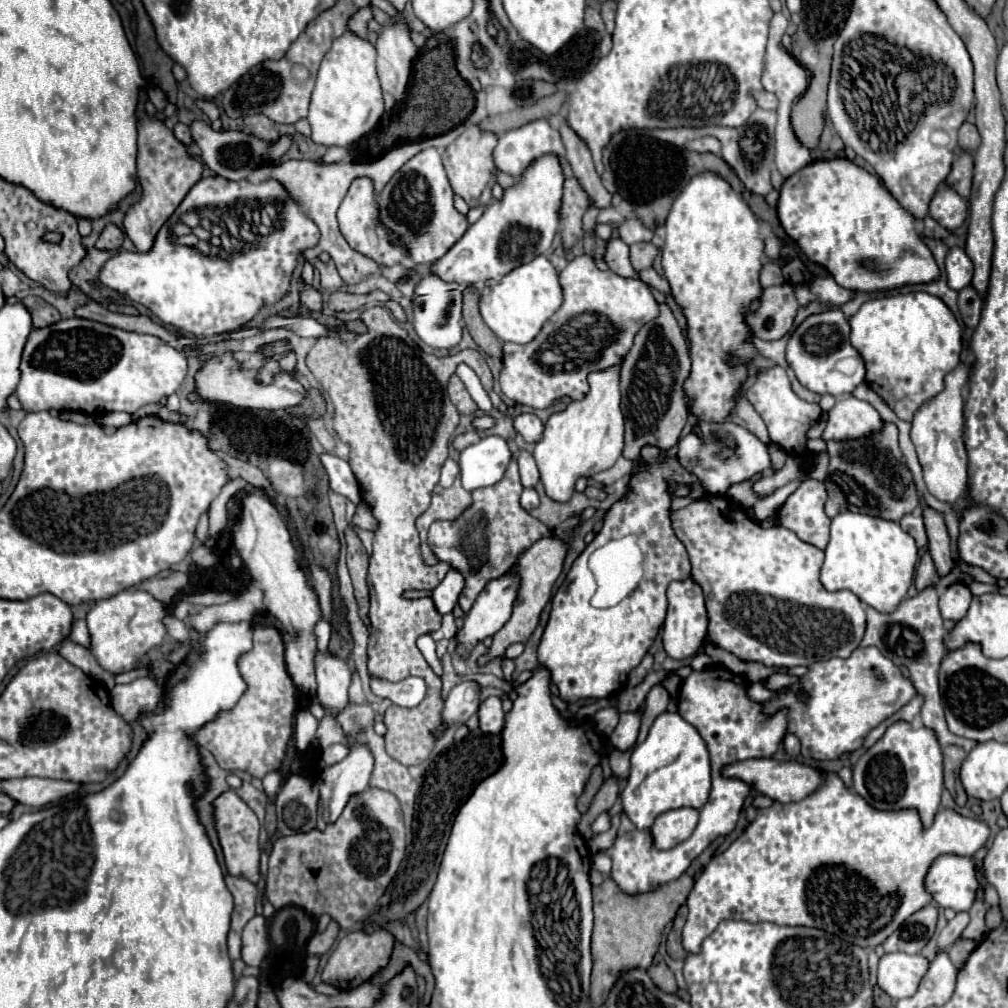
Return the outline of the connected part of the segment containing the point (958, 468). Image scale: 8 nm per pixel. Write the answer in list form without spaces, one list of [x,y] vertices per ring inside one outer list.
[[[959,363],[959,367],[949,371],[945,377],[945,389],[933,401],[925,403],[915,413],[913,423],[911,423],[911,439],[917,447],[917,455],[923,467],[927,489],[933,497],[937,497],[939,501],[947,501],[947,503],[955,503],[967,489],[967,449],[963,443],[963,395],[961,393],[963,393],[963,387],[967,385],[969,375],[971,375],[971,363]]]

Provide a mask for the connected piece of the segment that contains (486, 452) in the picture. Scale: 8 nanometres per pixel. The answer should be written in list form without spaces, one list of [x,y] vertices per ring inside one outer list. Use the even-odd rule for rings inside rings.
[[[499,435],[483,437],[479,443],[465,447],[459,457],[463,487],[473,491],[479,487],[495,485],[507,471],[509,461],[509,443]]]

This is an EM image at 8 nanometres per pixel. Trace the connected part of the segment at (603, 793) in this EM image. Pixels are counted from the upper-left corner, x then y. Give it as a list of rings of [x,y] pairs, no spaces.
[[[609,777],[603,787],[599,789],[599,793],[595,795],[589,811],[583,815],[581,823],[579,823],[579,833],[585,837],[585,839],[591,839],[593,837],[593,831],[591,831],[591,823],[603,813],[603,811],[609,811],[613,807],[613,803],[617,801],[619,797],[619,785],[617,785],[617,779],[615,777]]]

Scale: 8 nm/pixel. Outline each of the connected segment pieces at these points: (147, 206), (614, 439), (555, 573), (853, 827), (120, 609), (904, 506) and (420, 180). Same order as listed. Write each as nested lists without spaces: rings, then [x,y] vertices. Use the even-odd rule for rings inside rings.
[[[139,119],[139,155],[137,155],[139,181],[143,185],[143,199],[133,205],[123,221],[127,237],[139,251],[149,251],[155,243],[155,235],[163,223],[173,215],[189,189],[201,179],[203,163],[189,157],[187,149],[175,139],[175,135],[163,125],[161,119]]]
[[[621,365],[607,367],[587,375],[589,393],[579,401],[571,401],[565,411],[551,415],[545,423],[543,437],[535,443],[533,457],[541,473],[541,483],[553,501],[567,501],[577,477],[591,477],[593,473],[609,469],[623,453],[625,419],[621,413],[619,367]]]
[[[549,535],[549,537],[543,537],[539,539],[537,543],[533,543],[515,563],[515,571],[519,573],[521,577],[521,587],[519,587],[519,597],[513,605],[513,615],[511,619],[503,625],[501,631],[497,631],[493,635],[493,645],[489,649],[489,653],[485,657],[479,659],[479,663],[487,663],[489,659],[493,657],[503,657],[505,655],[505,649],[511,645],[511,643],[525,643],[529,639],[529,635],[535,631],[537,623],[539,623],[539,615],[543,611],[543,607],[547,605],[547,601],[551,599],[551,589],[553,589],[553,583],[557,581],[561,569],[563,569],[563,561],[565,561],[565,555],[569,551],[569,541],[563,541],[559,539],[557,535]]]
[[[827,773],[827,779],[825,783],[809,797],[805,797],[803,801],[797,801],[797,803],[773,803],[771,807],[767,809],[759,809],[757,811],[757,817],[753,823],[749,823],[749,827],[745,829],[745,833],[741,837],[737,837],[723,853],[715,855],[709,865],[703,869],[703,873],[699,875],[699,879],[695,881],[691,893],[689,893],[689,899],[687,899],[687,905],[689,905],[689,915],[687,915],[687,921],[685,921],[685,927],[683,927],[683,947],[685,951],[689,953],[699,953],[701,951],[701,943],[705,937],[709,937],[715,927],[725,921],[725,919],[733,919],[733,921],[749,921],[749,923],[761,923],[761,921],[769,921],[769,923],[775,923],[775,925],[791,925],[791,927],[815,927],[815,929],[823,929],[827,933],[833,933],[837,937],[843,937],[847,939],[849,943],[855,943],[859,947],[877,947],[879,943],[883,943],[909,915],[913,915],[915,911],[923,909],[925,905],[931,903],[931,895],[925,891],[923,887],[923,877],[929,869],[929,865],[933,863],[933,859],[937,859],[939,855],[945,855],[945,853],[955,853],[955,855],[965,855],[965,857],[973,857],[987,841],[989,837],[989,827],[977,819],[967,819],[967,817],[961,817],[949,809],[943,809],[935,815],[935,821],[929,829],[923,829],[921,827],[921,819],[917,815],[915,809],[905,809],[905,811],[877,811],[873,809],[863,797],[859,797],[857,793],[853,793],[851,789],[847,789],[843,785],[843,781],[837,777],[837,773]],[[901,895],[901,901],[889,901],[889,897],[897,897]]]
[[[127,589],[111,599],[97,601],[87,613],[87,627],[91,633],[91,653],[97,657],[99,665],[109,673],[131,671],[143,655],[149,655],[167,637],[167,627],[163,619],[167,617],[167,607],[143,589]]]
[[[885,423],[885,429],[879,435],[871,435],[855,441],[827,441],[829,449],[829,473],[825,479],[829,499],[825,511],[829,517],[835,517],[839,511],[855,511],[887,521],[899,521],[903,515],[909,515],[919,505],[913,477],[901,457],[897,443],[897,427]]]
[[[429,147],[409,159],[385,185],[379,195],[379,211],[383,223],[399,233],[407,247],[409,257],[419,265],[431,265],[441,259],[467,231],[467,217],[453,207],[453,191],[437,149]]]

